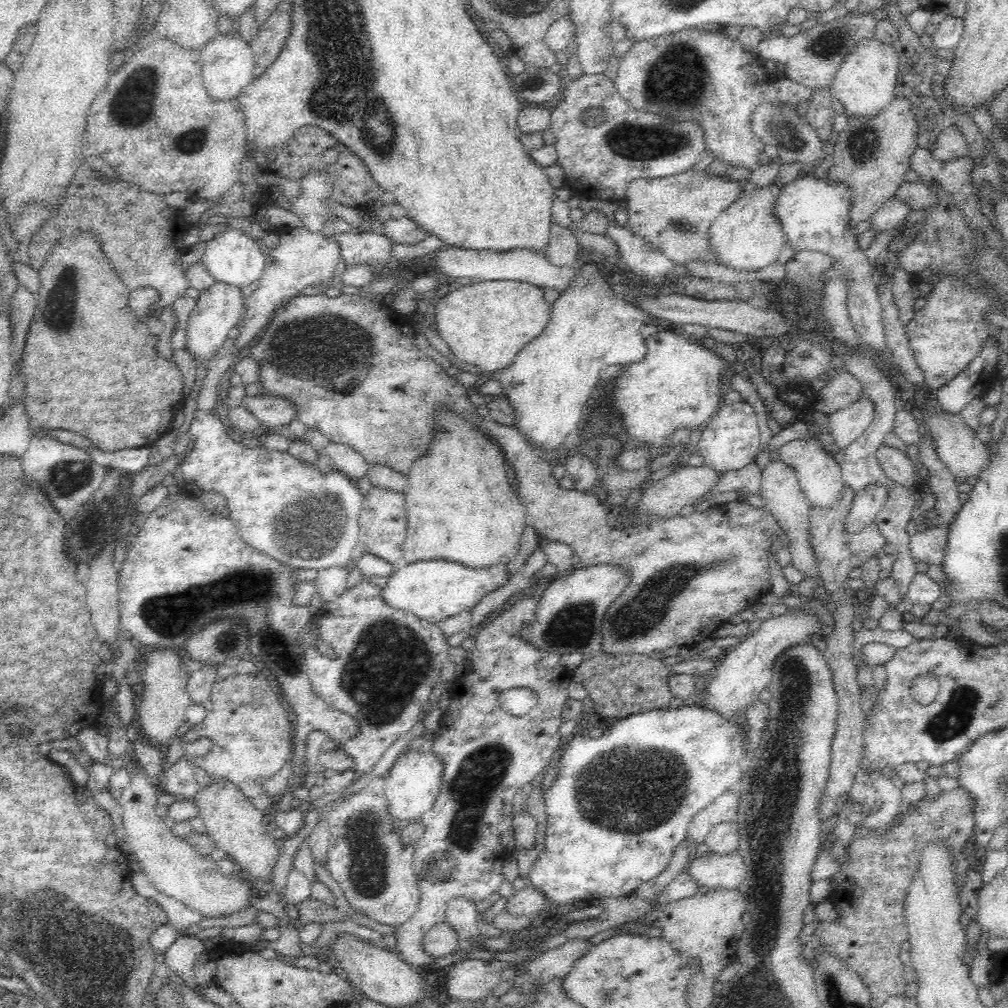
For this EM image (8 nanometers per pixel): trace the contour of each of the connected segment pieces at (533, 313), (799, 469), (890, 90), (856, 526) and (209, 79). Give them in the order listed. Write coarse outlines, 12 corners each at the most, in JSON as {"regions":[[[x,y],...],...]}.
{"regions":[[[538,286],[438,294],[452,359],[502,370],[551,317]],[[814,438],[776,454],[793,468],[809,505],[829,509],[846,484],[839,458]],[[876,37],[830,86],[844,114],[869,119],[893,99],[898,55]],[[884,485],[856,492],[844,533],[870,526],[888,498]],[[233,31],[202,50],[206,92],[239,99],[253,78],[250,44]]]}

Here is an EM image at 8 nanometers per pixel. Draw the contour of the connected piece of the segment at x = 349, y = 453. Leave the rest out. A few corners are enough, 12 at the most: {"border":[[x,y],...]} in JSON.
{"border":[[330,443],[330,467],[358,484],[370,464],[350,445]]}

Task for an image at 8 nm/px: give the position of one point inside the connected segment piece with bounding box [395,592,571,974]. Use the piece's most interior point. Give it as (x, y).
(488, 755)

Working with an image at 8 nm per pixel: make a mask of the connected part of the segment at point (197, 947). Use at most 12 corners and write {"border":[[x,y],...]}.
{"border":[[180,933],[161,955],[170,973],[194,986],[194,965],[208,948]]}

